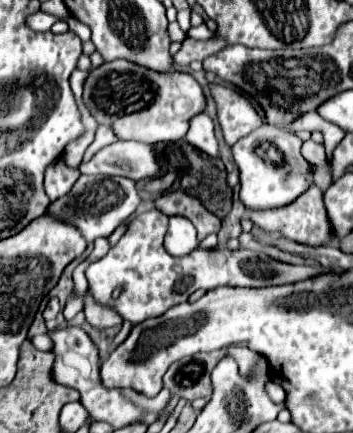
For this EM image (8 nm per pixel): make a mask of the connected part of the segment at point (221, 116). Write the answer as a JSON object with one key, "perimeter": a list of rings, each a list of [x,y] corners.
{"perimeter":[[[208,84],[208,86],[216,102],[218,122],[224,140],[229,146],[233,146],[239,139],[262,125],[262,118],[252,106],[249,97],[230,86],[222,84]]]}

